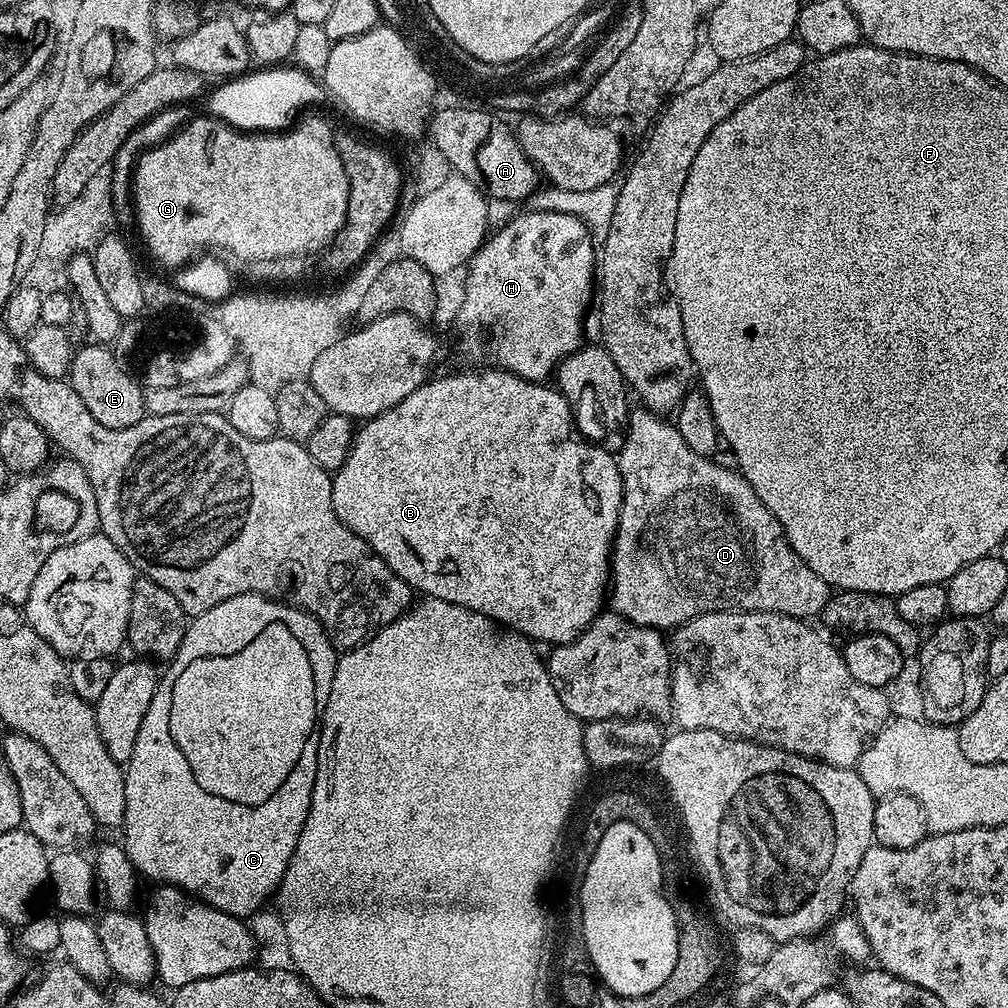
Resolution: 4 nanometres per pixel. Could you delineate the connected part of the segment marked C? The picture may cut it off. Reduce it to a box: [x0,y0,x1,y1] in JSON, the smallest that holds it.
[122,592,316,918]

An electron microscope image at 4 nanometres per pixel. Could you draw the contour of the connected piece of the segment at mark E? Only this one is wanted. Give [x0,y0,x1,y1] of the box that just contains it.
[67,342,145,428]

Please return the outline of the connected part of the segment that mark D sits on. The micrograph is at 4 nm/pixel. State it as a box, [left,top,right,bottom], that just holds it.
[610,406,834,630]

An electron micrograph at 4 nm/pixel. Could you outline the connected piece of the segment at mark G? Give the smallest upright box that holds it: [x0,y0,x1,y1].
[132,116,348,270]

